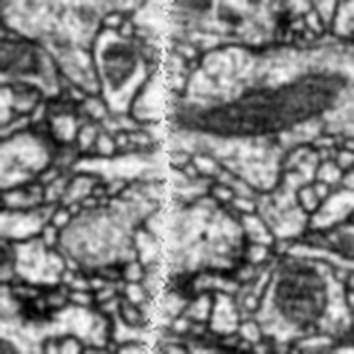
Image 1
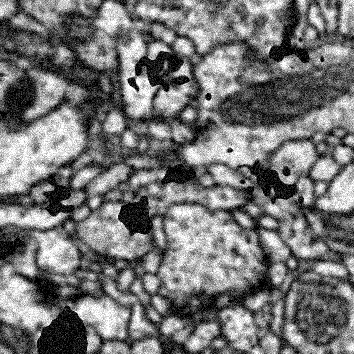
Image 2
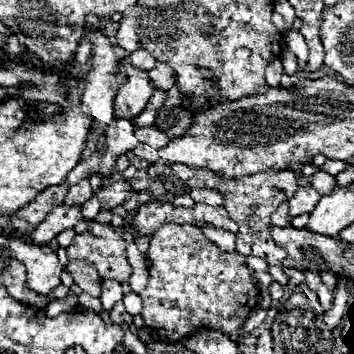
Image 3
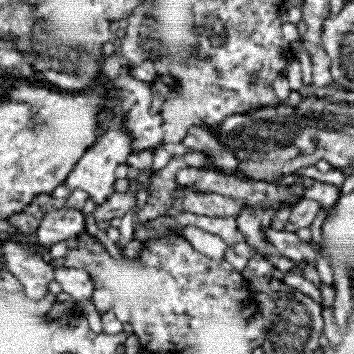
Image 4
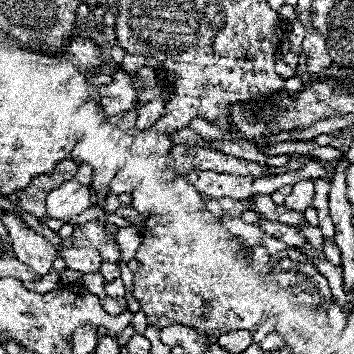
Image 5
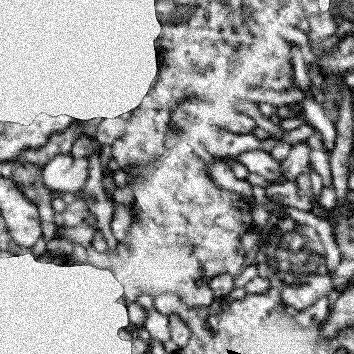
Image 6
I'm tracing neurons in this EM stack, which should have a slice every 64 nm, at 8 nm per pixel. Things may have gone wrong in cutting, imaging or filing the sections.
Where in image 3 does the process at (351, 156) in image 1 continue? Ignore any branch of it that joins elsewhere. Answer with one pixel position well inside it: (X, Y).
(323, 183)

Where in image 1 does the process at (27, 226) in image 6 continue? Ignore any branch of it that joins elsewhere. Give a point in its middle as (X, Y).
(42, 267)

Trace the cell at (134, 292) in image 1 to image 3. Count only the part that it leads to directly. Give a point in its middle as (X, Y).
(134, 304)

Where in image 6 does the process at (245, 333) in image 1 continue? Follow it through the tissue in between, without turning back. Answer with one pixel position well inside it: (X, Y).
(257, 286)

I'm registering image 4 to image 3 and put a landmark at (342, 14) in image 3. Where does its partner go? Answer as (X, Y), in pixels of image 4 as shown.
(350, 22)

